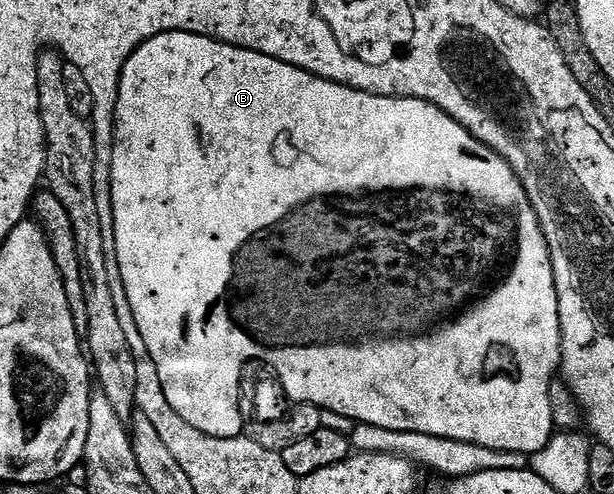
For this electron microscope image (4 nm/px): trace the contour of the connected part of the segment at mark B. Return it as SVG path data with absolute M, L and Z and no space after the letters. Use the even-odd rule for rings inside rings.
M171 30L171 31L170 31L170 32L166 32L166 33L165 33L165 34L159 34L159 35L158 35L158 36L154 36L154 37L153 37L153 38L151 38L151 39L150 39L150 40L146 40L146 41L145 41L145 42L143 42L143 43L142 43L142 45L140 45L140 46L139 46L139 47L138 47L138 49L136 49L136 51L134 51L134 53L133 53L133 54L132 54L132 55L131 55L131 56L130 56L130 60L126 60L126 64L125 64L125 65L124 65L124 71L123 71L123 72L122 72L122 76L121 76L121 77L120 77L120 95L119 95L119 96L118 96L118 104L117 104L117 105L116 105L116 139L115 139L115 140L114 140L114 160L113 160L113 161L112 161L112 199L113 199L113 200L114 200L114 228L113 228L113 229L112 229L112 233L111 233L111 235L110 235L110 242L111 242L111 245L112 245L112 246L113 246L113 247L114 247L114 262L115 262L115 265L117 265L117 266L119 266L119 268L120 268L120 271L121 271L121 272L122 272L122 284L123 284L123 285L124 285L124 287L125 287L125 288L126 288L126 296L127 296L127 298L128 298L128 299L130 299L130 308L131 308L131 309L132 309L132 310L133 310L133 312L134 312L134 320L135 320L135 321L136 321L136 322L137 322L137 323L138 323L138 332L142 332L142 340L146 340L146 348L147 348L147 349L148 349L148 351L149 351L149 352L150 352L150 356L151 356L151 357L152 357L152 359L153 359L153 360L154 360L154 364L155 364L155 365L156 365L156 367L157 367L157 368L158 368L158 380L162 380L162 392L166 392L166 400L170 400L170 406L171 406L171 407L172 407L172 408L174 408L174 410L175 410L175 411L176 411L176 412L178 412L178 416L182 416L182 420L186 420L186 424L194 424L194 428L198 428L198 432L206 432L206 436L218 436L218 437L219 437L219 438L239 438L239 437L241 437L241 435L243 435L243 434L244 434L244 433L245 433L245 430L244 430L244 414L243 414L243 412L242 412L242 411L240 411L240 369L242 369L242 368L243 368L243 366L244 366L244 365L246 365L246 364L247 364L247 362L252 362L252 361L254 361L254 360L255 360L255 358L261 358L261 360L262 360L262 361L264 361L264 362L273 362L273 364L274 364L274 365L276 365L276 371L274 371L274 374L275 374L275 377L276 377L276 378L277 378L277 379L278 379L278 381L279 381L279 384L280 384L280 386L281 386L281 388L282 388L282 389L283 389L283 390L284 390L284 391L286 391L286 392L287 392L287 393L288 393L288 398L289 398L289 401L290 401L290 402L291 402L291 403L294 403L294 404L307 404L307 405L310 405L310 406L318 406L318 407L320 407L320 409L321 409L321 411L323 411L323 410L329 410L329 411L330 411L330 412L336 412L336 413L341 413L341 414L342 414L342 416L346 416L346 417L350 417L350 418L353 418L353 420L354 420L354 421L355 421L355 422L356 422L356 423L358 423L358 424L359 424L359 423L362 423L362 422L365 422L365 423L366 423L366 424L374 424L374 425L375 425L375 426L377 426L377 427L378 427L378 428L390 428L390 429L391 429L391 430L393 430L393 431L394 431L394 432L422 432L422 433L423 433L423 434L425 434L425 435L426 435L426 436L438 436L438 437L439 437L439 438L445 438L445 439L446 439L446 440L462 440L462 441L463 441L463 442L469 442L469 443L470 443L470 444L478 444L478 445L479 445L479 446L481 446L481 447L482 447L482 448L490 448L490 449L491 449L491 450L501 450L501 451L502 451L502 453L524 453L524 454L527 454L527 455L529 455L529 456L531 456L531 455L533 455L533 454L536 454L536 453L537 453L537 452L538 452L538 451L539 451L539 450L540 450L540 449L544 449L544 448L546 448L546 446L547 446L547 444L548 444L548 442L549 442L549 441L551 441L551 439L552 439L552 438L553 438L553 435L554 435L554 423L553 423L553 421L552 421L552 396L551 396L551 393L550 393L550 391L551 391L551 388L552 388L552 384L553 384L553 381L554 381L554 379L555 379L555 378L556 378L556 377L557 377L557 374L558 374L558 371L559 371L559 368L560 368L560 317L559 317L559 316L558 316L558 292L557 292L557 291L556 291L556 285L555 285L555 284L554 284L554 268L553 268L553 267L552 267L552 260L551 260L551 258L550 258L550 248L549 248L549 247L548 247L548 245L547 245L547 244L546 244L546 236L545 236L545 235L544 235L544 233L543 233L543 232L542 232L542 224L541 224L541 223L540 223L540 221L539 221L539 220L538 220L538 216L537 216L537 215L536 215L536 213L535 213L535 212L534 212L534 208L533 208L533 207L532 207L532 204L531 204L531 202L530 202L530 200L529 200L529 199L528 199L528 193L527 193L527 192L526 192L526 188L525 188L525 187L524 187L524 185L522 185L522 183L521 183L521 182L520 182L520 177L518 177L518 176L517 176L517 175L516 175L516 173L515 173L515 172L514 172L514 168L510 168L510 164L509 164L509 163L508 163L508 162L507 162L507 161L506 161L506 160L504 160L504 159L503 159L503 158L502 158L502 156L498 156L498 152L494 152L494 151L493 151L493 150L491 150L491 148L489 148L489 147L488 147L488 146L487 146L487 145L486 145L486 144L482 144L482 140L478 140L478 139L477 139L477 138L476 138L476 137L474 137L474 135L473 135L473 134L471 134L471 133L470 133L470 131L469 131L469 130L467 130L467 129L466 129L466 128L462 128L462 124L458 124L458 123L457 123L457 122L456 122L456 121L454 121L454 120L453 120L453 119L452 119L452 118L451 118L451 117L450 117L450 116L449 116L449 115L448 115L448 114L447 114L447 112L446 112L446 111L444 111L444 110L439 110L439 108L437 108L437 107L436 107L436 106L435 106L435 105L434 105L434 104L430 104L430 103L429 103L429 102L423 102L423 101L422 101L422 100L418 100L418 99L417 99L417 98L384 98L384 97L382 97L382 95L381 95L381 94L367 94L367 93L366 93L366 92L362 92L362 91L361 91L361 90L355 90L355 89L354 89L354 88L350 88L350 87L349 87L349 86L344 86L344 85L342 85L342 83L340 83L340 82L331 82L331 81L330 81L330 80L326 80L326 79L325 79L325 78L319 78L319 77L318 77L318 76L314 76L314 75L313 75L313 74L311 74L311 73L310 73L310 72L306 72L306 71L305 71L305 70L303 70L303 69L302 69L302 68L298 68L298 67L297 67L297 66L295 66L295 65L294 65L294 64L286 64L286 63L285 63L285 62L283 62L283 61L282 61L282 60L278 60L278 59L277 59L277 58L275 58L275 57L274 57L274 56L266 56L266 55L265 55L265 54L263 54L263 53L262 53L262 52L254 52L254 51L253 51L253 50L247 50L247 49L246 49L246 47L244 47L244 46L231 46L231 45L230 45L230 44L226 44L226 43L225 43L225 42L219 42L219 40L217 40L217 39L216 39L216 38L207 38L207 37L206 37L206 36L198 36L198 35L197 35L197 34L191 34L191 33L190 33L190 32L186 32L186 31L185 31L185 30Z

